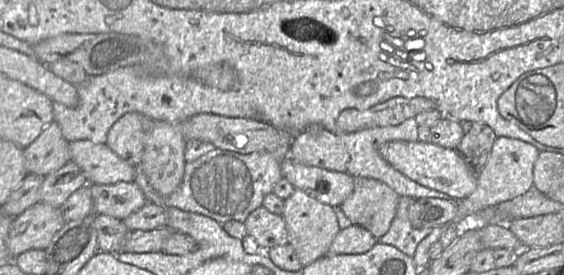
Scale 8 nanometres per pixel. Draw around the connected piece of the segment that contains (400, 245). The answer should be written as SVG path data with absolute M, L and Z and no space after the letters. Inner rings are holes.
M403 196L399 199L396 215L389 230L378 242L396 247L404 254L413 257L418 244L430 233L432 229L419 230L412 227L408 209L413 202L411 197Z

